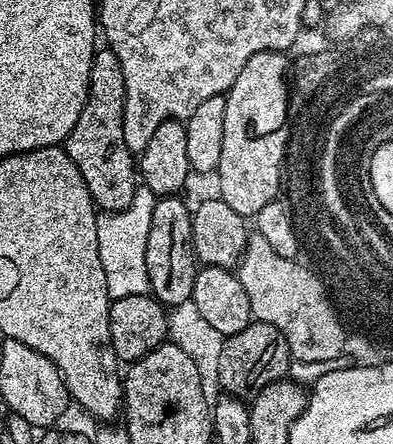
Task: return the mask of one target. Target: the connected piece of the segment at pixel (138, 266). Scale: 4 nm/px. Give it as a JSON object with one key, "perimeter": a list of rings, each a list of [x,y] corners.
{"perimeter":[[[140,185],[133,196],[133,204],[124,210],[99,214],[97,220],[97,252],[101,252],[101,268],[105,268],[105,288],[113,300],[121,296],[151,294],[149,272],[146,270],[145,248],[148,243],[149,224],[157,196]]]}

